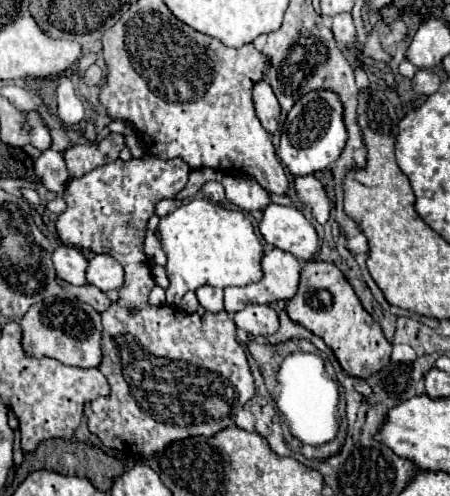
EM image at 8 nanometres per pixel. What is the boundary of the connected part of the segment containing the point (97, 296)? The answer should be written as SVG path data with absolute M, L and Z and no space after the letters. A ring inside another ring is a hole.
M57 278L57 282L61 282L61 288L67 290L69 294L73 294L75 298L91 304L97 312L103 312L103 310L107 310L111 306L111 300L105 296L105 292L97 290L91 284L85 284L85 286L69 286L69 282L65 282L61 278Z

